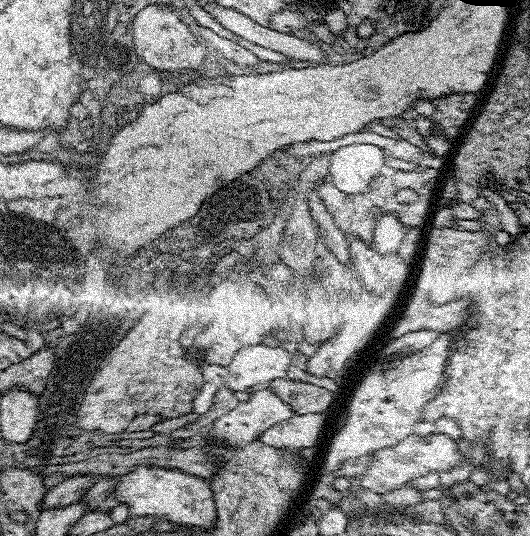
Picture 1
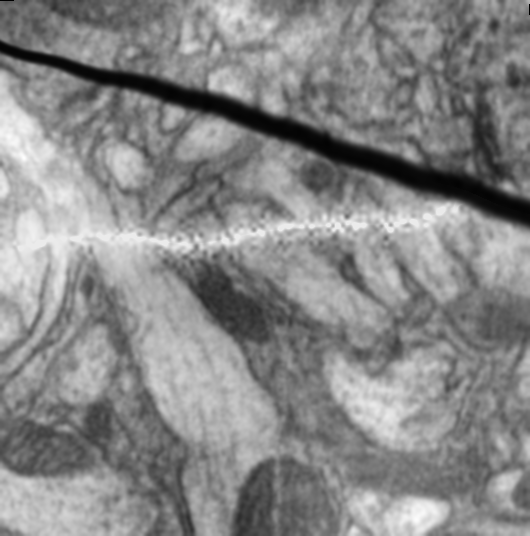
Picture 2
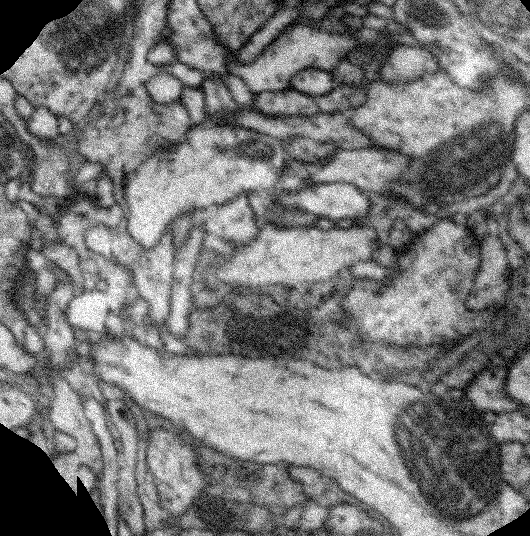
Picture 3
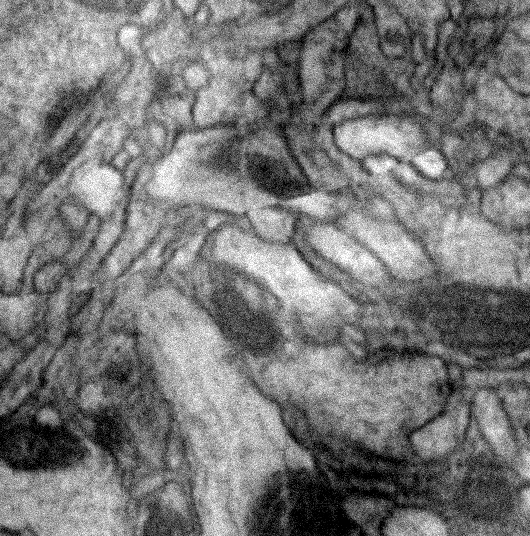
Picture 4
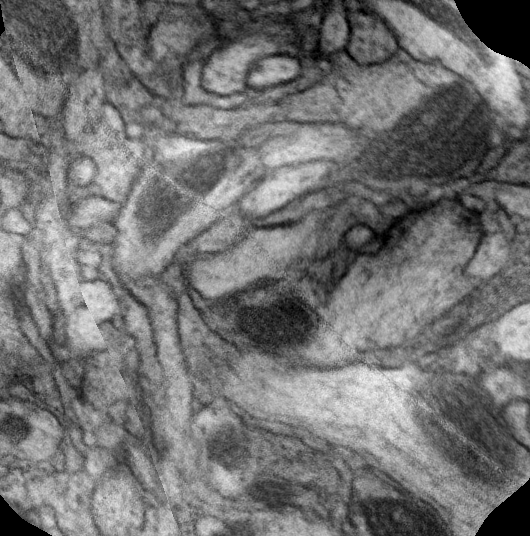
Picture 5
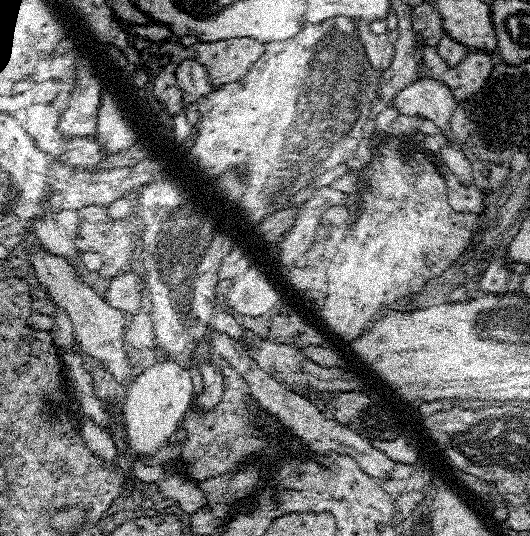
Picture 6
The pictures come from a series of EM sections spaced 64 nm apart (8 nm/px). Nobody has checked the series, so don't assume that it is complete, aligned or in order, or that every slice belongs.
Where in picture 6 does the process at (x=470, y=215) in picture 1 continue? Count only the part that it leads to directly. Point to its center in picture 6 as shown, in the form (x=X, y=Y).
(x=94, y=260)

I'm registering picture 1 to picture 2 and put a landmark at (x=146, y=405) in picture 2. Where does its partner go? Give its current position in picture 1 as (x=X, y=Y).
(x=128, y=113)

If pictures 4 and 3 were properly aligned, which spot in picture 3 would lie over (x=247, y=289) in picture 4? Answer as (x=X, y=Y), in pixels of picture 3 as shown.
(x=254, y=301)

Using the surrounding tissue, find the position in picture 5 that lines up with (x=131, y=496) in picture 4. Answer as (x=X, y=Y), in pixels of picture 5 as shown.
(x=337, y=519)

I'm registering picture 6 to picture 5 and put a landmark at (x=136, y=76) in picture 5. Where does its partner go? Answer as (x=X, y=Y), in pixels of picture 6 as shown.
(x=100, y=167)

